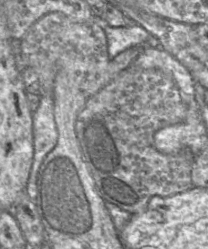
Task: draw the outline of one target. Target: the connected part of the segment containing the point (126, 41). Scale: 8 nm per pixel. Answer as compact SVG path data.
M133 23L127 27L111 27L103 24L110 58L132 47L145 47L151 36L142 26Z

